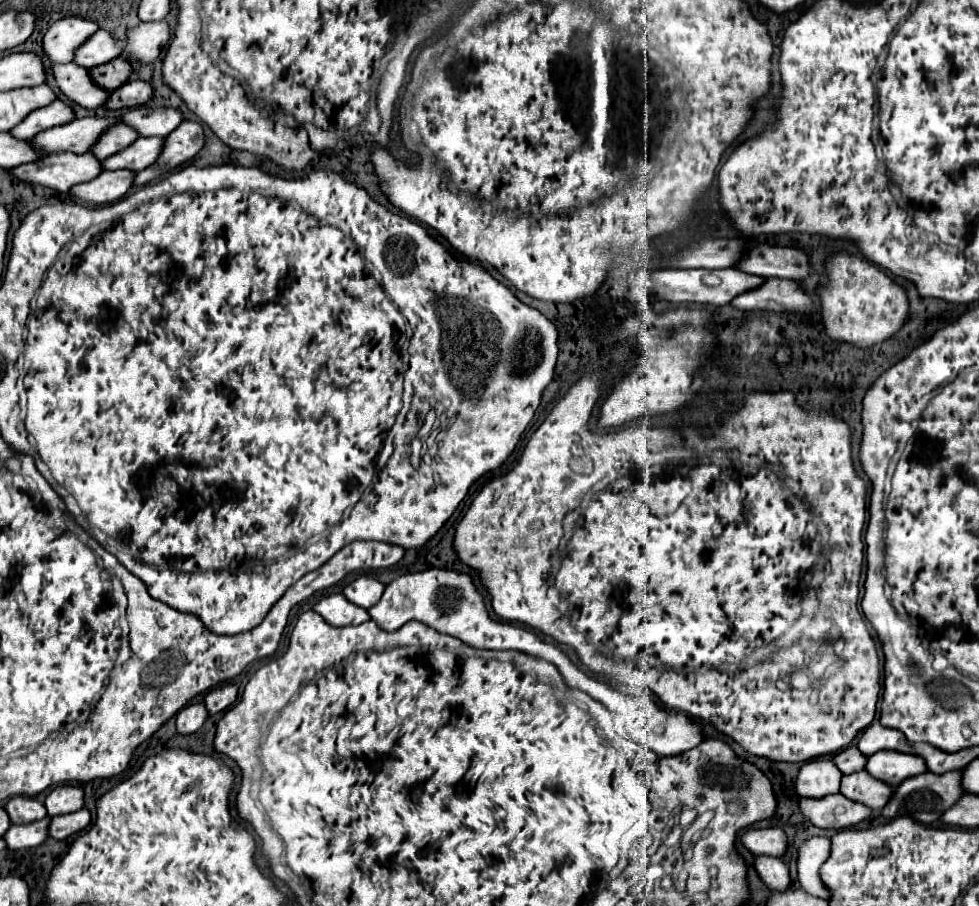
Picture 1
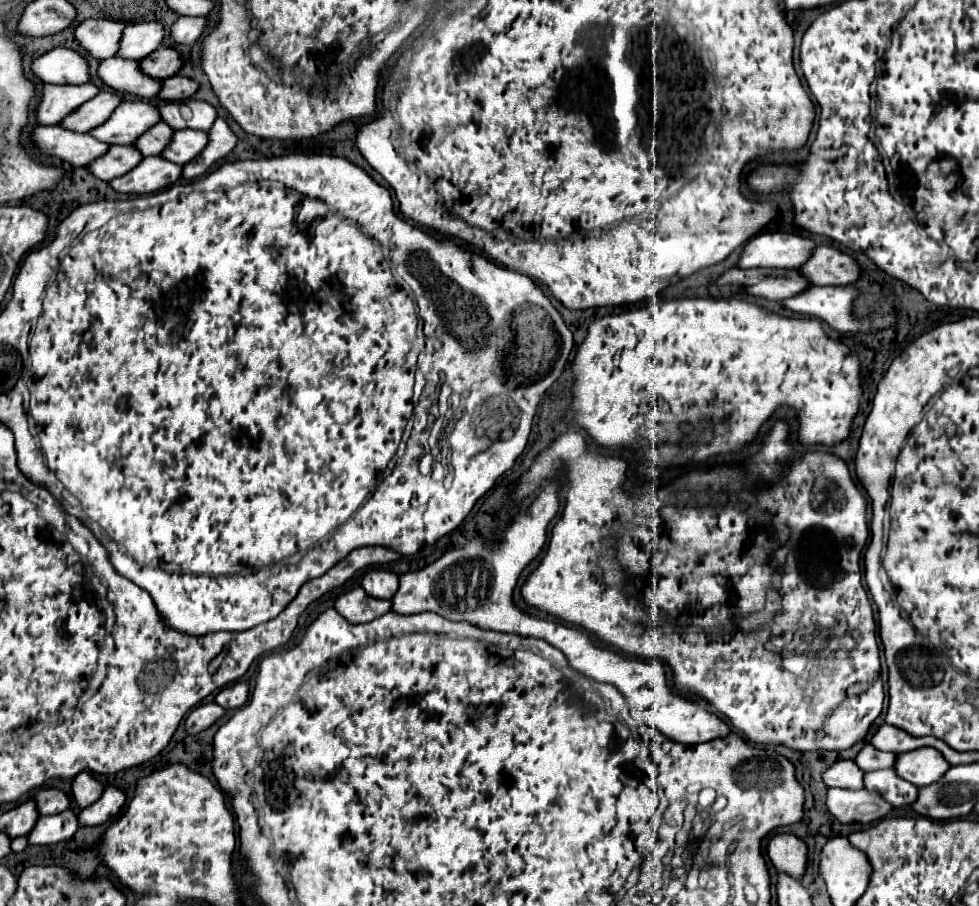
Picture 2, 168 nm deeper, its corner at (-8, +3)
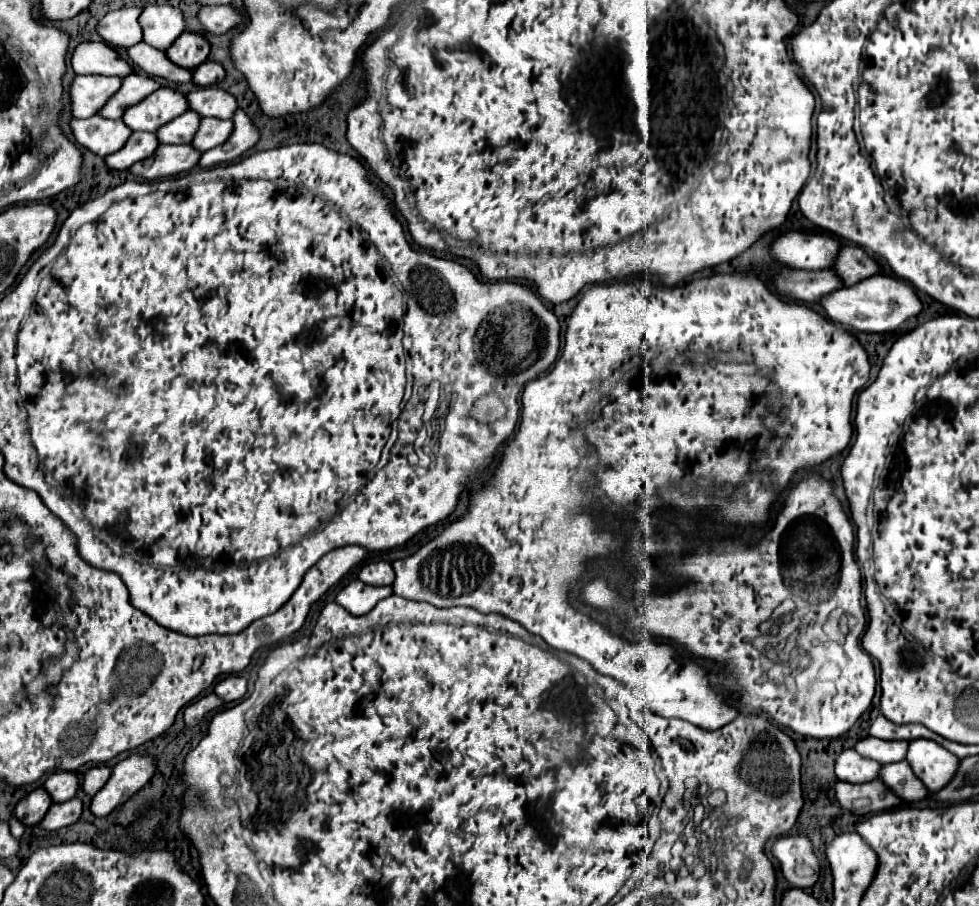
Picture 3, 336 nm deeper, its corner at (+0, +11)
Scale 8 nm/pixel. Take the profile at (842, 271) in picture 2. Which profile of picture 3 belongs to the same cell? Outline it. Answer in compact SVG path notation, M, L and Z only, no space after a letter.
M841 246L831 270L841 278L843 286L851 286L861 278L869 278L869 274L877 274L879 266L859 246Z

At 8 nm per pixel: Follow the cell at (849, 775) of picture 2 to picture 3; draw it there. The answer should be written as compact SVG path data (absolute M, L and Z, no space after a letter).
M843 750L839 758L835 760L835 776L843 782L851 784L863 784L869 782L869 778L877 776L877 770L881 764L871 762L869 758L857 756L855 750Z

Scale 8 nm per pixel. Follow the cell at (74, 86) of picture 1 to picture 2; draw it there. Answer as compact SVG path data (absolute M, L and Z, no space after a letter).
M129 58L103 60L97 70L97 76L115 92L121 92L121 94L157 98L157 94L161 92L161 80L149 78L141 70L139 60L129 60Z

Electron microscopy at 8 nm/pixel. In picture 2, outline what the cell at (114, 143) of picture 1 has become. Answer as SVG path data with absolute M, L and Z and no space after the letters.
M159 122L153 128L149 128L135 142L135 146L141 150L143 156L159 156L161 150L165 150L165 146L169 144L169 138L173 138L173 134L175 134L175 130L171 126L165 126L163 122Z

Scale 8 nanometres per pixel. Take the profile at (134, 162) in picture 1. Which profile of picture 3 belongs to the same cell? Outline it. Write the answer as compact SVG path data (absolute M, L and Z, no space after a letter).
M201 118L199 128L191 140L191 146L199 152L211 150L213 146L219 146L229 138L233 130L233 124L229 120L217 120L217 118Z

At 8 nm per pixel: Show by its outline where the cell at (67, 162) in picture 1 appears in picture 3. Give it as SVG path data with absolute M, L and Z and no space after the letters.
M133 132L121 150L117 150L115 154L109 154L105 158L105 164L111 170L127 170L131 164L141 162L147 156L151 156L157 146L159 146L159 142L157 142L155 134L151 134L151 132Z

